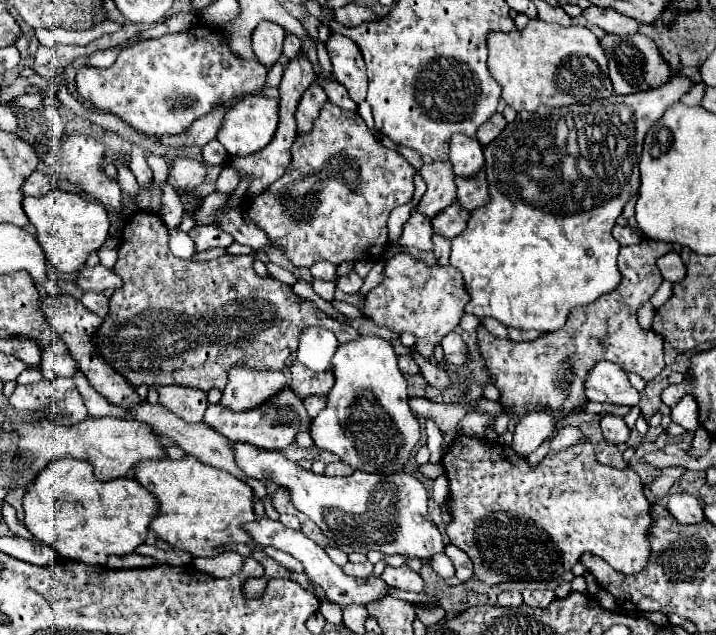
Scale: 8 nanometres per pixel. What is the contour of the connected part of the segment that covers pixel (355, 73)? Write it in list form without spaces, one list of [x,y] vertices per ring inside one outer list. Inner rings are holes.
[[[332,33],[326,41],[326,51],[330,55],[336,81],[348,89],[354,103],[362,103],[366,99],[368,79],[364,59],[356,43],[344,35]]]

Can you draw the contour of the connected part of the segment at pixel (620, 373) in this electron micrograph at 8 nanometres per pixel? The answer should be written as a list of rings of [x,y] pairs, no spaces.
[[[600,361],[592,367],[592,373],[588,373],[588,381],[584,381],[584,395],[588,401],[598,403],[614,403],[614,405],[636,405],[640,401],[640,391],[636,391],[626,377],[626,371],[610,361]]]

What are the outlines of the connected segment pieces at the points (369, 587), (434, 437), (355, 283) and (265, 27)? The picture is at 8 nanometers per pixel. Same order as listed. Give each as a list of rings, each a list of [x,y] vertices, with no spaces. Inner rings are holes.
[[[268,517],[264,519],[258,519],[258,521],[252,521],[248,525],[244,525],[244,531],[254,539],[254,543],[258,543],[260,547],[276,547],[284,553],[290,553],[294,559],[298,559],[304,567],[304,573],[314,581],[318,583],[324,593],[326,593],[326,599],[338,603],[340,607],[344,605],[366,605],[378,597],[384,597],[386,595],[386,583],[380,579],[380,577],[366,577],[366,579],[356,579],[356,577],[348,577],[338,565],[334,565],[330,561],[330,557],[326,555],[326,551],[322,547],[318,547],[312,539],[308,539],[302,531],[294,531],[294,529],[288,529],[284,527],[280,521],[272,521]]]
[[[432,421],[426,423],[426,435],[428,435],[430,463],[440,463],[440,459],[442,459],[442,433],[436,429],[436,425]]]
[[[352,271],[352,273],[348,273],[348,275],[344,275],[344,277],[338,277],[336,279],[336,287],[340,289],[340,291],[344,291],[344,293],[358,293],[360,291],[360,287],[362,287],[362,279]]]
[[[272,21],[258,23],[258,27],[252,33],[252,49],[260,63],[264,63],[266,67],[272,67],[278,61],[278,57],[282,55],[284,35],[286,31]]]

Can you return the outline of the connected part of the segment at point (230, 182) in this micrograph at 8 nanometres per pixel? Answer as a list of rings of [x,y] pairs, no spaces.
[[[226,165],[216,181],[216,189],[222,191],[222,193],[228,193],[228,191],[234,191],[240,183],[240,173],[236,173],[236,169],[232,169],[232,165]]]

